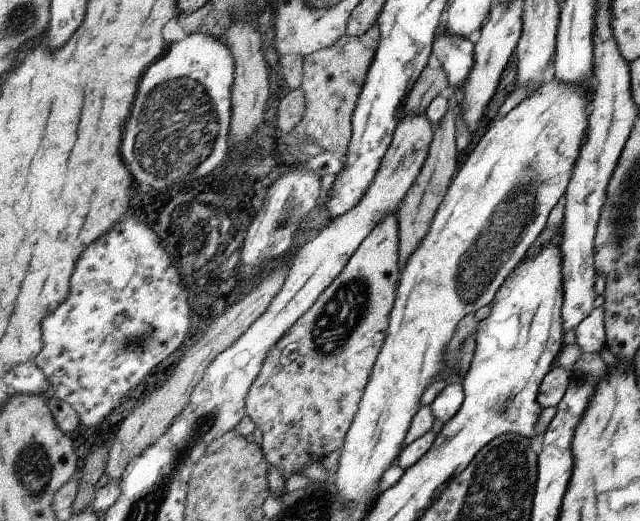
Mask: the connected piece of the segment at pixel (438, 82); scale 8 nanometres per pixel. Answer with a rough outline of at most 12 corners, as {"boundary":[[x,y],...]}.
{"boundary":[[427,64],[407,97],[403,116],[419,115],[447,93],[443,68]]}

